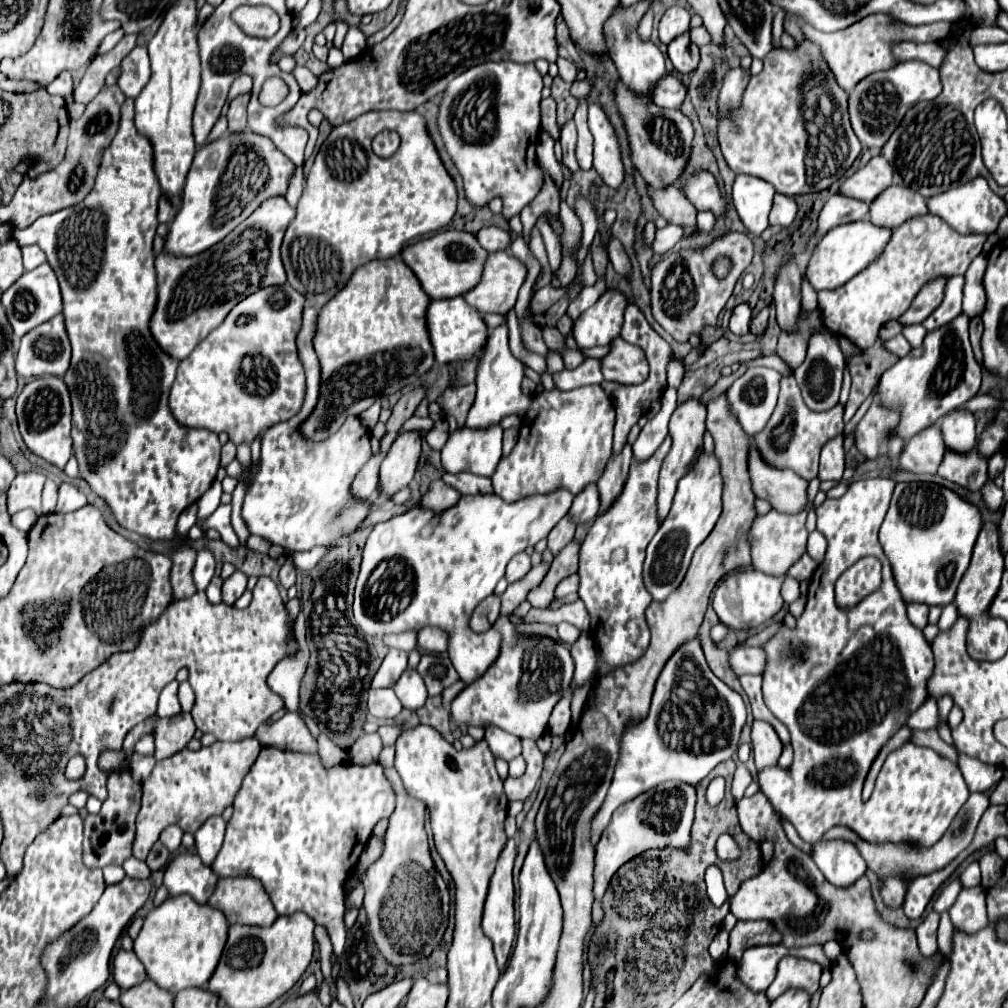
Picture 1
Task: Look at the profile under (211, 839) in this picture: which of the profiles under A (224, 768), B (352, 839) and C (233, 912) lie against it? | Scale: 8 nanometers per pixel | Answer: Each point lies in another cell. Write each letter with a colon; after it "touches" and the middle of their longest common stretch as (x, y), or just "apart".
A: touches (205, 821)
B: touches (221, 845)
C: apart

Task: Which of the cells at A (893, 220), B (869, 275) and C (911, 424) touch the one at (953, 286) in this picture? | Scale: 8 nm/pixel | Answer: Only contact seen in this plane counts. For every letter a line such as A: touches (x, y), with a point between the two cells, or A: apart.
A: apart
B: touches (955, 275)
C: touches (947, 323)

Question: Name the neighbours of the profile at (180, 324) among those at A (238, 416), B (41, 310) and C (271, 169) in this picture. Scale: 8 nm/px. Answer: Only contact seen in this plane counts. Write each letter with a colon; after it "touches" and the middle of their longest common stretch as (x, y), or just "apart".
A: touches (229, 312)
B: apart
C: touches (209, 247)

